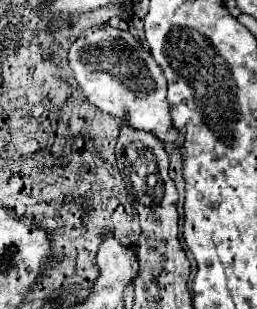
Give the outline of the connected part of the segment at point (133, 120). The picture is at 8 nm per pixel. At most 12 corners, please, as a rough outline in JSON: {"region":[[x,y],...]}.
{"region":[[91,27],[67,61],[91,105],[183,147],[163,69],[135,35]]}

